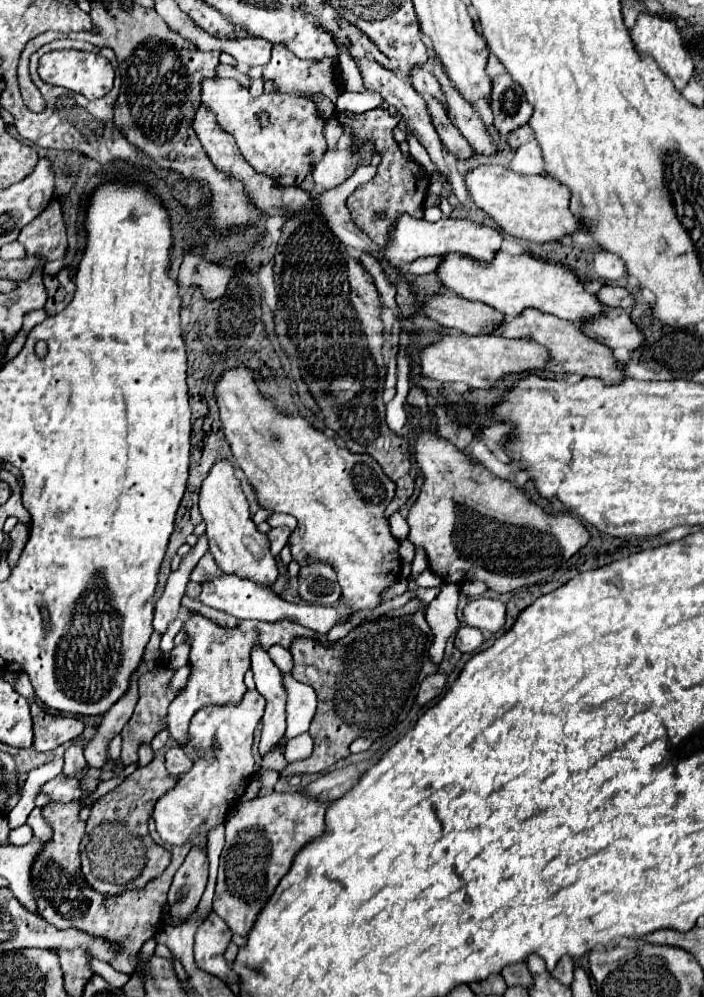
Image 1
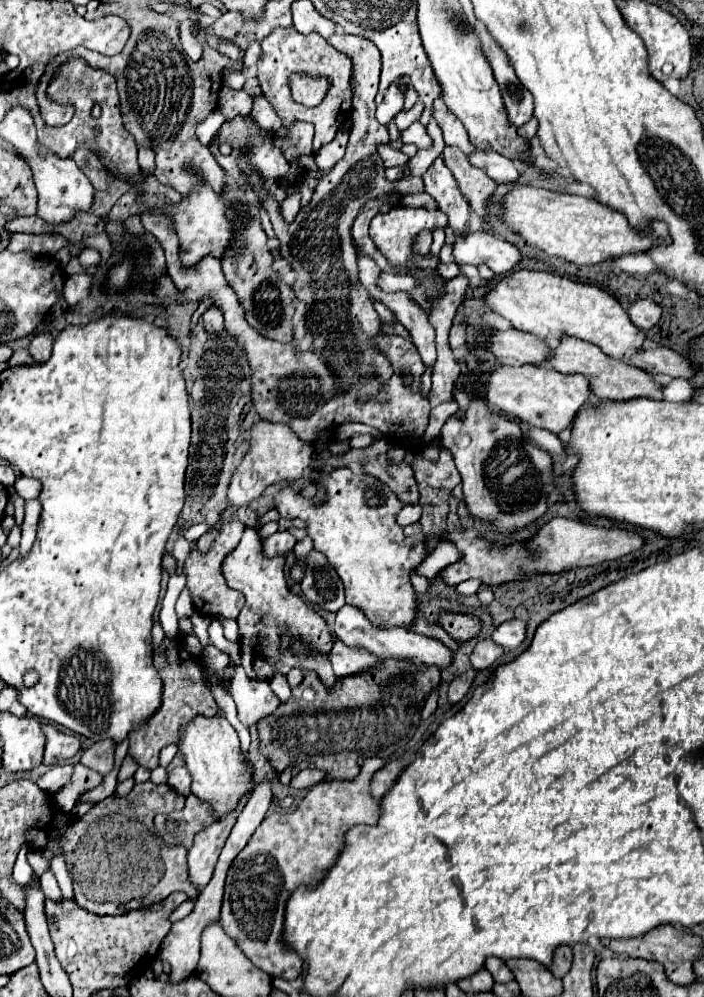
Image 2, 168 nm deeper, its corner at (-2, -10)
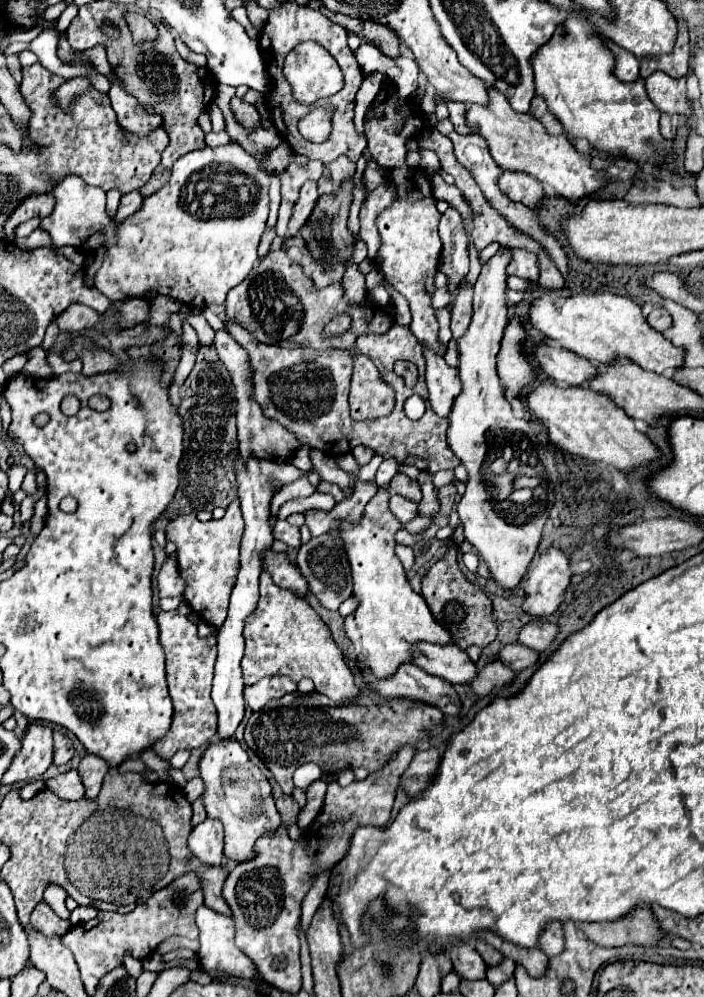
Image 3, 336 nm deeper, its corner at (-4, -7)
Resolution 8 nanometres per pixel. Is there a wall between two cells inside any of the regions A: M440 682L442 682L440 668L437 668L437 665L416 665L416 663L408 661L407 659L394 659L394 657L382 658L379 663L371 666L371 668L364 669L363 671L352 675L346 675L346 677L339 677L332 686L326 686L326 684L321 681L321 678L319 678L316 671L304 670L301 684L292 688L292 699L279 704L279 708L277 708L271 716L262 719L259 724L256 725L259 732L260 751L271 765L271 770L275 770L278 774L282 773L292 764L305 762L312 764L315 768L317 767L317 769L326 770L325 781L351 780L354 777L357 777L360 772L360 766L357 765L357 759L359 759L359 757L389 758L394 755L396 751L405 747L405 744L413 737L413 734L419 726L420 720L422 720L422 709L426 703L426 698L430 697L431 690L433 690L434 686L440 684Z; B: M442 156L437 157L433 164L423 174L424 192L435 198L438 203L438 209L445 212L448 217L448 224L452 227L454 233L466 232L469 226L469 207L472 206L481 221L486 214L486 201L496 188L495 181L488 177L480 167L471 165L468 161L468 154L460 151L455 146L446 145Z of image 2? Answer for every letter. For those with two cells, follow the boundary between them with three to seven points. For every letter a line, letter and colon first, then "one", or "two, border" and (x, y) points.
A: one
B: two, border (442, 156), (442, 160), (458, 184), (458, 189), (470, 205)

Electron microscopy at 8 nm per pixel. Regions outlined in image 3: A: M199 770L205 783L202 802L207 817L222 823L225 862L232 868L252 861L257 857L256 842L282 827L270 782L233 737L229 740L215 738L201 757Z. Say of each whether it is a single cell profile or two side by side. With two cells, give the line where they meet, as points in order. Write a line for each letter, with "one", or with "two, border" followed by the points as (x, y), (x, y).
A: one

